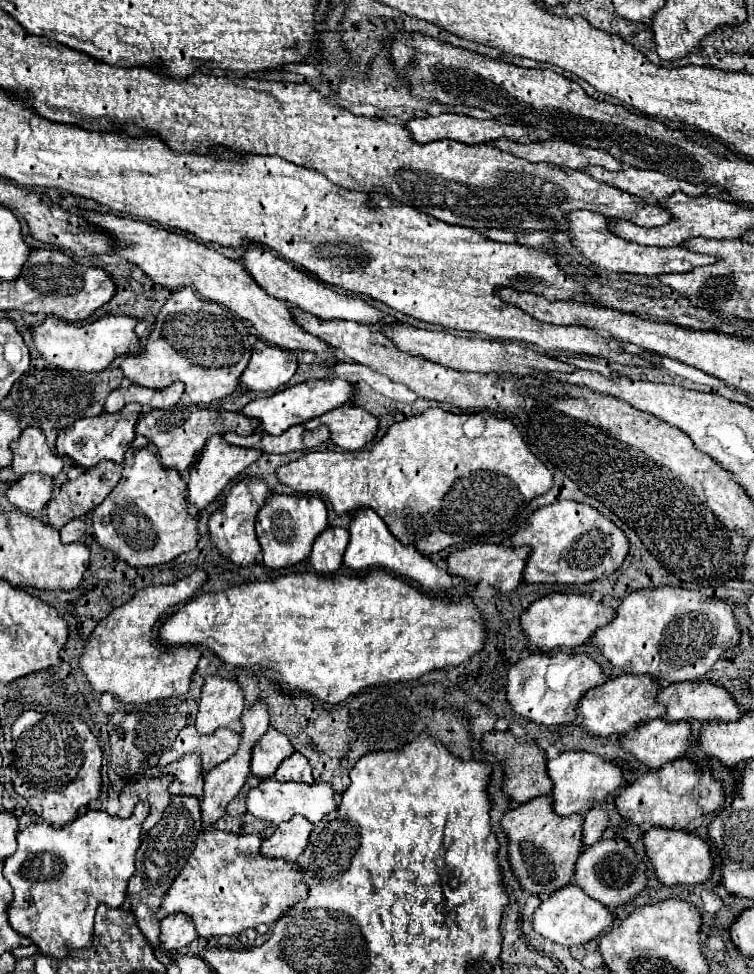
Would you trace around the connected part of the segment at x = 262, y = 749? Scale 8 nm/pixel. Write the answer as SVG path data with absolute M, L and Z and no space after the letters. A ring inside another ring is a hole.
M274 727L254 745L252 751L252 773L258 777L270 777L278 769L278 765L294 753L290 739L286 739Z

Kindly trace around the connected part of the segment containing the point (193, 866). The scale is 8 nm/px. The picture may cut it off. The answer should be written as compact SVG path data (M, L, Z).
M218 829L202 831L186 867L164 897L156 913L158 919L170 913L186 913L192 917L200 937L238 935L260 923L274 925L288 907L306 899L308 885L304 883L304 871L296 863L262 857L260 843L262 837L258 835L236 835Z

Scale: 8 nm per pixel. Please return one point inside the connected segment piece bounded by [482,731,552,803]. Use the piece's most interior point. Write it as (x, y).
(525, 777)

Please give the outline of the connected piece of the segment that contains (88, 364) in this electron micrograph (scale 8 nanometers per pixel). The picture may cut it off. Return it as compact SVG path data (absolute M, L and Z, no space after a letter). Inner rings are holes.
M104 315L102 319L86 325L72 325L58 317L48 317L34 329L34 343L42 357L62 369L74 369L84 373L104 371L120 355L136 355L140 351L140 339L134 333L138 319L128 315Z

